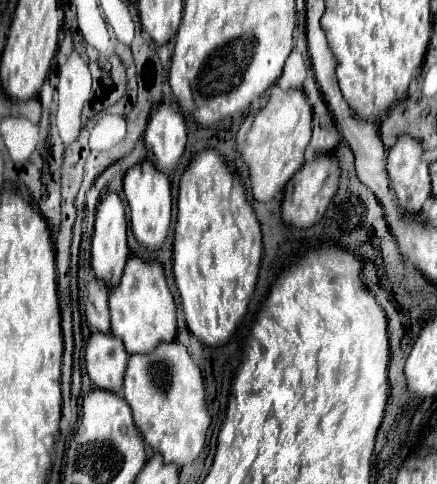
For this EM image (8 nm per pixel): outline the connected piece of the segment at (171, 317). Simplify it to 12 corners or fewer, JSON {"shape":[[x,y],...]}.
{"shape":[[130,256],[108,290],[130,354],[176,336],[164,266]]}

